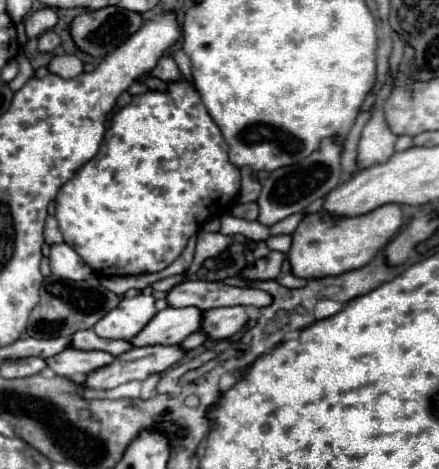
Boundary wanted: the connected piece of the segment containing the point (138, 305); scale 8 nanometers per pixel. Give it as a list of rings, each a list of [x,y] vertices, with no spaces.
[[[152,294],[122,298],[118,308],[110,310],[104,318],[98,320],[98,324],[94,324],[94,332],[110,340],[130,340],[148,324],[154,314],[156,308]]]

